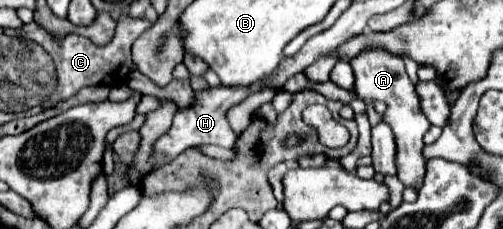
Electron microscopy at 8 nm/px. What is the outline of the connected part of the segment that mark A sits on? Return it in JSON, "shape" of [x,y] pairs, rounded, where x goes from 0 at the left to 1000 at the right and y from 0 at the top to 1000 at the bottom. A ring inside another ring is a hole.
{"shape":[[[724,218],[724,236],[700,253],[696,288],[700,288],[704,341],[708,341],[708,358],[704,358],[708,419],[724,445],[763,445],[771,463],[759,524],[779,559],[783,603],[787,603],[791,777],[803,812],[815,812],[831,838],[839,812],[839,786],[843,786],[843,751],[847,751],[843,742],[847,699],[839,681],[839,638],[843,638],[839,603],[843,603],[847,568],[855,559],[855,533],[835,472],[827,384],[807,323],[803,271],[795,253],[779,253],[779,236],[763,236],[763,218]]]}

